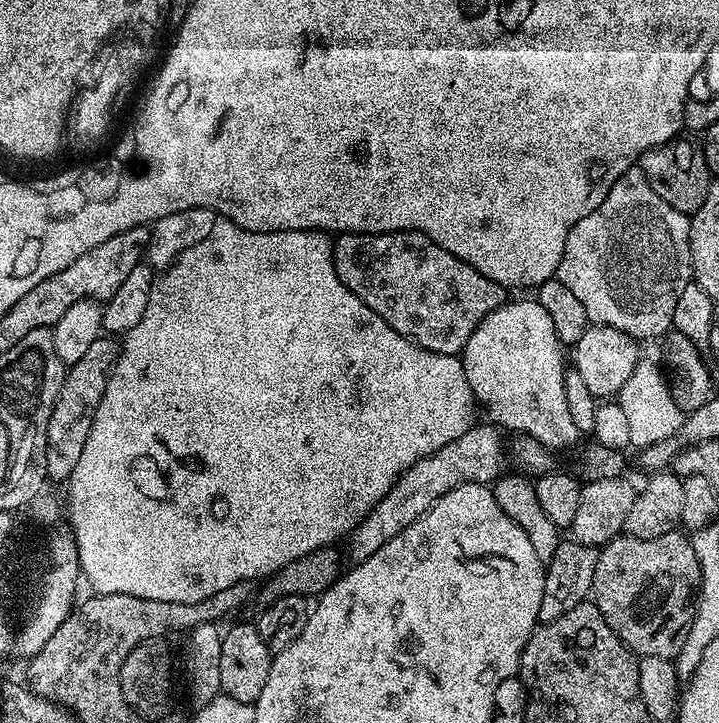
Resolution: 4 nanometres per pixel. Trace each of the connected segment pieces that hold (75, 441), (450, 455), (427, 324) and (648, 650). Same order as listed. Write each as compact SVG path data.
M102 334L90 345L90 350L78 362L74 362L65 371L62 390L52 407L50 422L46 430L46 470L49 481L67 481L82 458L82 446L86 446L86 434L90 434L90 422L102 402L106 382L112 373L112 367L120 356L120 344L111 335Z
M491 422L484 424L477 423L462 438L452 440L442 450L414 462L400 475L394 486L387 494L380 499L370 515L356 527L347 537L348 552L353 557L353 561L359 562L370 558L390 538L402 534L410 522L422 518L450 490L454 490L463 484L487 484L491 485L493 481L501 475L504 460L506 464L506 440L502 437L501 429Z
M346 232L335 237L332 257L338 278L370 310L377 312L387 324L407 340L413 340L419 348L438 354L455 356L464 351L467 340L488 314L506 303L506 289L498 282L478 274L474 266L454 258L450 250L442 250L421 232Z
M680 530L662 534L662 538L634 538L621 534L599 549L591 595L610 630L614 630L614 634L618 634L622 643L637 657L675 661L682 646L686 646L686 634L690 634L700 594L700 563L691 539L683 534Z

